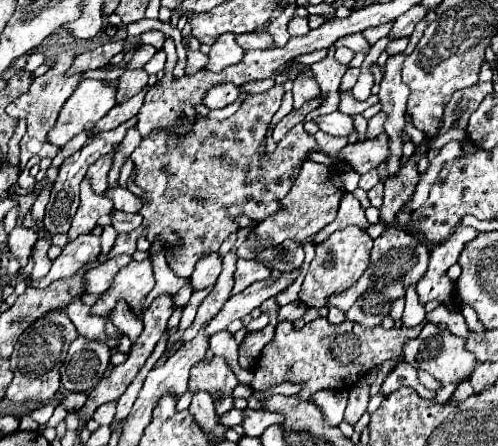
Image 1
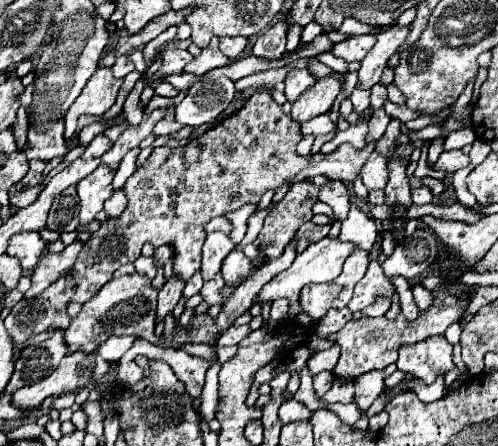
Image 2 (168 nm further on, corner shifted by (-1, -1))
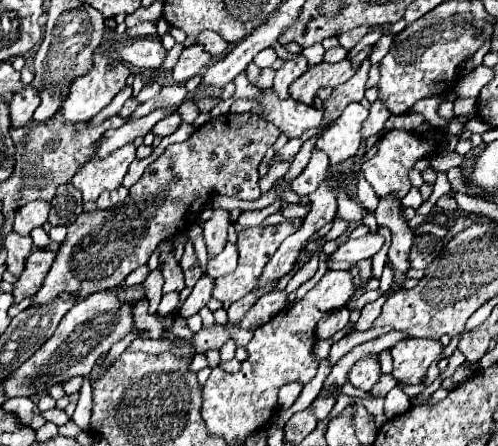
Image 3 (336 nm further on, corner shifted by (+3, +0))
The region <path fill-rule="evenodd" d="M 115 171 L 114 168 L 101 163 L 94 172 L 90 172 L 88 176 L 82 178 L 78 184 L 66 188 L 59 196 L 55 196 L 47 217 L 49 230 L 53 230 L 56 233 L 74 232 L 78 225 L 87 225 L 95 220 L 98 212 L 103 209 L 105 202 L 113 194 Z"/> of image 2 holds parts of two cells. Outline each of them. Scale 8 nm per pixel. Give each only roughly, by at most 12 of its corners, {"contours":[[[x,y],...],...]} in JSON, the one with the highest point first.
{"contours":[[[101,163],[76,184],[80,225],[111,198],[115,169]],[[76,186],[53,200],[47,227],[74,232],[80,225]]]}

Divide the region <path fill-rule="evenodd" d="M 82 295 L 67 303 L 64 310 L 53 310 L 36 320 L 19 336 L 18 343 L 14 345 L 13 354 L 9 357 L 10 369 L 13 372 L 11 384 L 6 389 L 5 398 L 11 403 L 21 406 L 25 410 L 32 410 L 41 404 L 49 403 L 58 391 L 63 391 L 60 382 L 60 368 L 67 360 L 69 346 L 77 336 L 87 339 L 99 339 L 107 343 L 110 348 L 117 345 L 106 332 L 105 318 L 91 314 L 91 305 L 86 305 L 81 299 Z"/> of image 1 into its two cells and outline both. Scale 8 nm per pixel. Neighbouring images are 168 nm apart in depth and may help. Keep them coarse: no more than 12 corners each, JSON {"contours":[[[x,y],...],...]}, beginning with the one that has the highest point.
{"contours":[[[81,296],[65,308],[78,336],[117,345],[105,333],[105,318],[91,314]],[[53,310],[19,336],[5,398],[25,410],[63,391],[77,330]]]}

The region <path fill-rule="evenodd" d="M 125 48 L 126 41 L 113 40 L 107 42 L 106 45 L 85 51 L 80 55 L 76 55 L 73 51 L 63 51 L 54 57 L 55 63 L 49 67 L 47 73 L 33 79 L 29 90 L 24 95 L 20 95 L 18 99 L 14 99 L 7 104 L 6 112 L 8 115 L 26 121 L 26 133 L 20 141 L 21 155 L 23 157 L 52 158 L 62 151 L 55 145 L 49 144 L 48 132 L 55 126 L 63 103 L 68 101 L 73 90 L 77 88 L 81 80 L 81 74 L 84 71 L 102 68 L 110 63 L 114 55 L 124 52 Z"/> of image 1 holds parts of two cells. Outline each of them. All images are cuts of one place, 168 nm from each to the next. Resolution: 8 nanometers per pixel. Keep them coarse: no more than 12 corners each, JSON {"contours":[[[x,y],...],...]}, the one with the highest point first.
{"contours":[[[113,40],[76,55],[66,76],[100,69],[124,52],[126,41]],[[63,51],[47,73],[7,104],[26,121],[23,157],[52,158],[49,144],[63,103],[81,80],[66,76],[76,54]]]}

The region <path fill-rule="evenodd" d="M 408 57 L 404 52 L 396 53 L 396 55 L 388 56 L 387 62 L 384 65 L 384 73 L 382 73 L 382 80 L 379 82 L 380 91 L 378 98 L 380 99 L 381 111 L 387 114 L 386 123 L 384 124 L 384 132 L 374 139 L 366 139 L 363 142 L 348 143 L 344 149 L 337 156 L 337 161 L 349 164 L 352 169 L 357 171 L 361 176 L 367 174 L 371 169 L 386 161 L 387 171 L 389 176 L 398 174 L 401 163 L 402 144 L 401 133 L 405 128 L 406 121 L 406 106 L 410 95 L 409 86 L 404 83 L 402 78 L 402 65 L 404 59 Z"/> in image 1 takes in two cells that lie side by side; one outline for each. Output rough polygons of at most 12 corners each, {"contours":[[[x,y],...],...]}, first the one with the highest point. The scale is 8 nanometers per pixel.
{"contours":[[[404,52],[388,56],[379,82],[387,114],[389,176],[398,174],[409,86]],[[388,135],[348,143],[337,161],[361,176],[387,160]]]}

